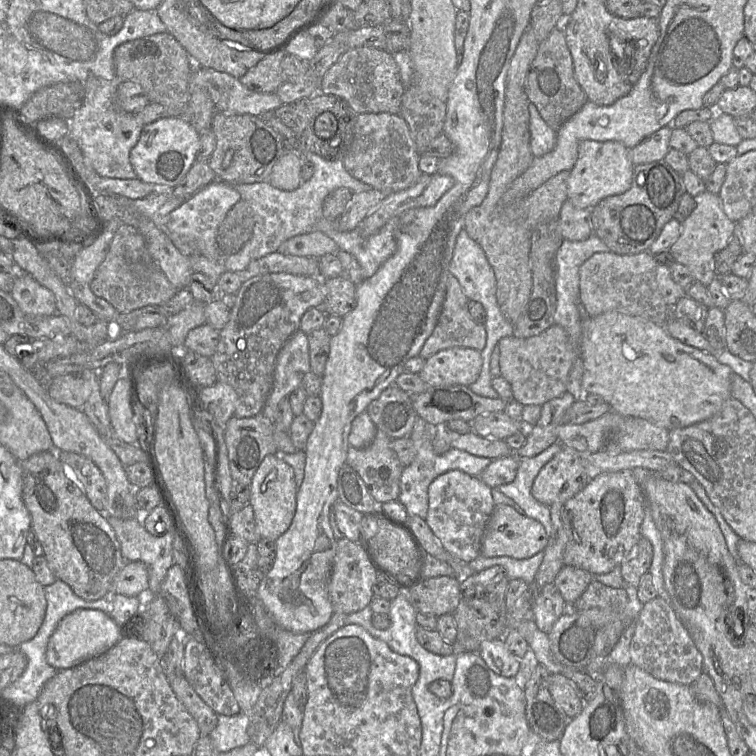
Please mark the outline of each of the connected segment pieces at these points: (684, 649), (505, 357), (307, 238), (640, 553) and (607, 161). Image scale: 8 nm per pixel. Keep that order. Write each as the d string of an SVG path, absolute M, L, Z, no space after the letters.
M656 597L641 605L629 647L630 662L653 677L684 685L703 673L703 658L671 605Z
M554 324L538 336L530 338L512 335L501 339L496 345L500 349L501 377L511 385L513 400L524 406L542 406L567 392L567 382L574 363L574 350L561 326Z
M316 231L295 236L283 242L277 252L284 255L313 257L320 259L326 254L336 254L339 246L326 234Z
M640 537L631 553L620 565L621 574L624 580L624 587L636 590L641 577L649 572L653 556L652 545L644 537Z
M580 141L577 160L569 171L567 200L577 208L591 209L601 199L627 191L631 187L634 168L629 158L630 149L619 141Z

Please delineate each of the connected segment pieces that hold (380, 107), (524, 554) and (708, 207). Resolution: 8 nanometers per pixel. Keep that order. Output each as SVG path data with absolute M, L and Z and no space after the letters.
M357 47L347 50L326 72L320 92L343 99L356 114L400 114L405 91L399 67L391 52L374 47Z
M506 504L495 505L481 541L480 555L484 557L508 556L516 559L530 558L544 550L548 537L537 520L518 513Z
M705 191L693 198L695 208L680 222L680 235L669 252L675 262L683 264L690 270L695 281L707 287L716 278L713 264L715 253L727 246L734 234L738 234L738 229L737 224L725 214L718 194Z

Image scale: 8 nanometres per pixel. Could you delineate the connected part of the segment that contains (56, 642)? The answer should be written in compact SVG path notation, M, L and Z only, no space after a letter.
M78 609L65 616L49 639L46 660L57 670L70 669L100 656L125 637L112 617L100 610Z

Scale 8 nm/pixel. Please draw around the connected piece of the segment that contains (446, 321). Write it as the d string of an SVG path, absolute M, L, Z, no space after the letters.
M449 275L447 280L447 290L442 310L437 325L422 347L418 357L429 359L441 350L455 347L472 348L481 352L486 345L487 334L484 324L477 323L468 310L469 299L465 296L458 280Z

